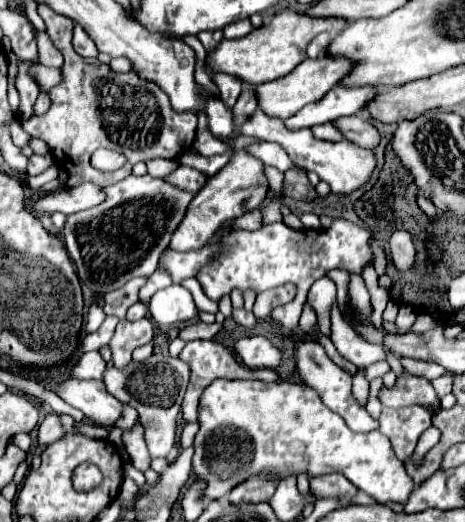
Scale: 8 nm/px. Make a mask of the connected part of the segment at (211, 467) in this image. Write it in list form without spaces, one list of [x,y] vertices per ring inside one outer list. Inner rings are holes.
[[[218,378],[200,396],[198,424],[200,424],[200,430],[194,436],[192,470],[194,470],[196,482],[200,480],[206,482],[202,496],[210,500],[218,500],[226,496],[240,482],[246,482],[248,478],[258,476],[258,474],[266,474],[266,476],[274,476],[282,480],[286,476],[292,476],[292,474],[298,476],[302,472],[308,478],[340,472],[356,488],[370,494],[378,504],[390,504],[390,502],[404,504],[406,496],[410,496],[414,488],[414,482],[406,474],[404,462],[396,458],[390,446],[390,440],[384,434],[380,434],[378,430],[352,432],[342,420],[342,416],[330,412],[312,388],[306,388],[294,380],[278,380],[272,384],[266,384],[262,380]]]

